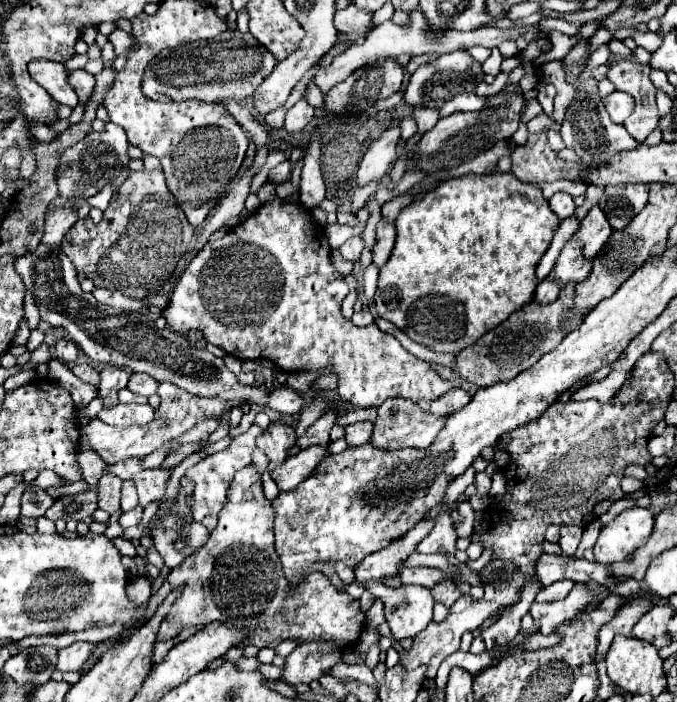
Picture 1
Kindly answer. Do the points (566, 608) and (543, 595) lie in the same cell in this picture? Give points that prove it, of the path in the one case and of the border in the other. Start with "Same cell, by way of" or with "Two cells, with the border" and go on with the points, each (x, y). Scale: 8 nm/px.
Two cells, with the border (534, 599), (540, 603), (556, 602), (565, 599), (570, 594), (570, 591), (572, 591), (572, 589), (575, 587), (575, 584)

